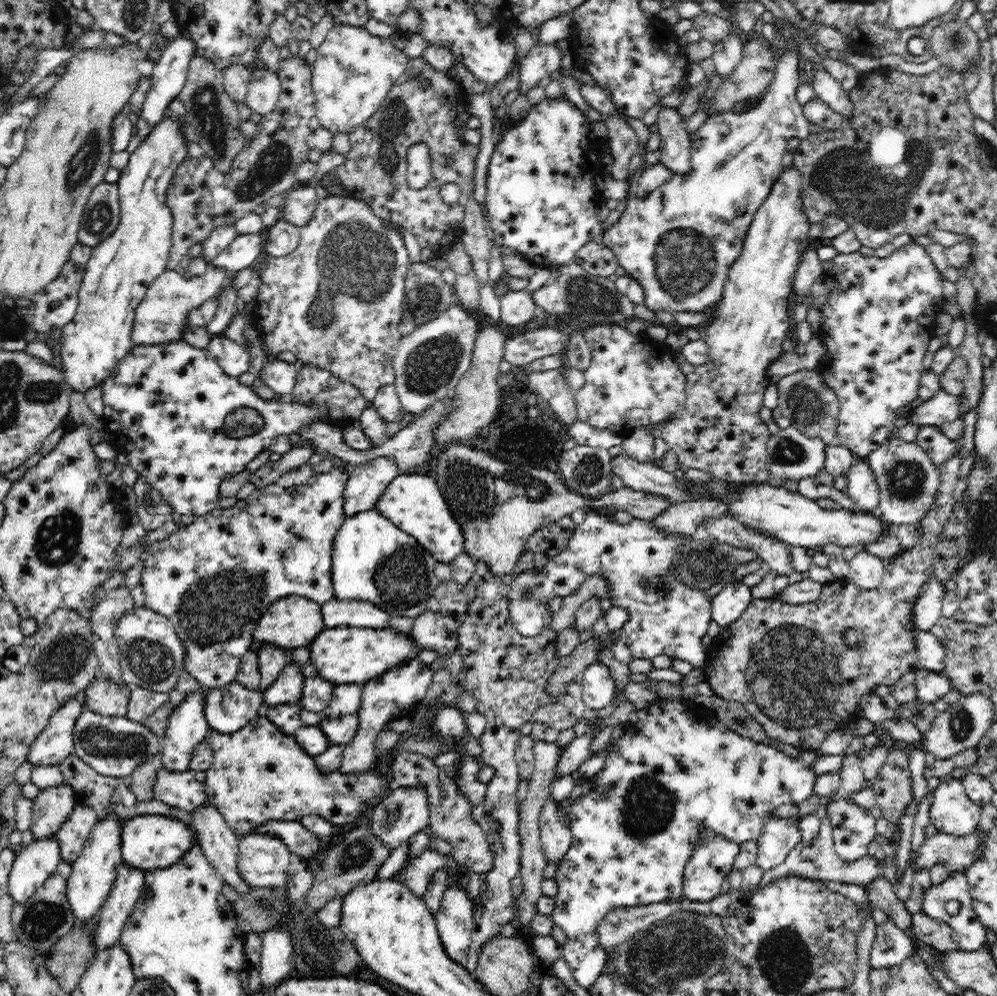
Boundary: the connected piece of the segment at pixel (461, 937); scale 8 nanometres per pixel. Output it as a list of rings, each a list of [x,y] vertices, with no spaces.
[[[454,883],[451,888],[445,890],[441,905],[434,914],[440,942],[446,955],[452,961],[463,965],[468,958],[474,928],[474,902],[465,889]]]

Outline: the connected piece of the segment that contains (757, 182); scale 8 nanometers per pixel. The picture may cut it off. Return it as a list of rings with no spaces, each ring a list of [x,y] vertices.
[[[787,47],[781,52],[781,57],[776,66],[774,79],[762,99],[760,104],[756,108],[751,110],[736,113],[736,112],[722,112],[710,116],[706,123],[697,130],[698,138],[691,142],[691,165],[690,172],[680,175],[672,175],[672,178],[661,184],[659,188],[653,190],[648,194],[640,194],[637,197],[628,199],[626,209],[621,213],[620,218],[609,226],[606,230],[601,232],[598,241],[608,249],[612,250],[616,255],[618,266],[621,266],[625,270],[625,274],[628,277],[632,277],[640,283],[642,291],[644,291],[643,304],[646,308],[650,309],[654,314],[657,312],[669,312],[673,316],[678,312],[702,312],[706,308],[716,306],[723,297],[724,283],[728,276],[730,267],[734,264],[734,261],[740,256],[742,252],[742,244],[744,242],[744,236],[748,227],[754,218],[756,211],[758,211],[764,203],[764,200],[771,194],[772,184],[776,182],[776,178],[780,176],[780,170],[782,170],[782,156],[786,151],[786,145],[788,140],[796,137],[799,139],[808,139],[811,136],[810,126],[811,123],[804,117],[802,113],[802,105],[800,105],[795,98],[796,88],[800,85],[798,82],[798,64],[799,59],[798,50],[794,47]]]

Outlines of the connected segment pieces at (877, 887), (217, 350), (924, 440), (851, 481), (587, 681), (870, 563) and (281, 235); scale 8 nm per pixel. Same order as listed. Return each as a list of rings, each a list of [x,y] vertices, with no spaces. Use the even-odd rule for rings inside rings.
[[[884,877],[876,878],[862,887],[864,887],[866,897],[872,905],[881,908],[888,916],[893,916],[895,925],[904,930],[906,934],[910,934],[912,915],[906,912],[904,903],[895,896],[896,889],[888,880]]]
[[[223,334],[214,335],[207,349],[215,355],[222,370],[232,377],[240,376],[250,366],[248,351]]]
[[[920,426],[915,443],[929,454],[935,465],[946,462],[956,453],[959,454],[961,449],[958,441],[950,439],[942,433],[940,427],[935,426]]]
[[[856,457],[850,470],[846,472],[846,478],[846,493],[853,503],[862,510],[875,511],[879,502],[879,488],[868,461]]]
[[[597,662],[583,673],[580,682],[583,690],[582,700],[591,714],[606,708],[617,694],[612,674],[606,666]]]
[[[863,551],[854,556],[849,564],[846,580],[859,589],[876,591],[885,574],[883,559]]]
[[[280,218],[264,233],[266,237],[264,250],[272,257],[290,254],[299,245],[301,237],[299,228],[284,218]]]

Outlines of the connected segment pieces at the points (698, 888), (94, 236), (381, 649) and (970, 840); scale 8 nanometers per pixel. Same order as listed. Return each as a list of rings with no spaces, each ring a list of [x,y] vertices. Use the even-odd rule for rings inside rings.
[[[710,835],[687,862],[683,872],[683,896],[694,902],[708,902],[718,896],[738,850],[738,843]]]
[[[100,183],[90,194],[77,232],[78,243],[94,248],[116,230],[120,222],[116,183]]]
[[[334,626],[320,630],[308,644],[308,661],[316,669],[317,676],[334,686],[340,684],[360,684],[384,675],[410,658],[421,657],[423,650],[410,636],[400,634],[394,629],[356,628],[354,626]]]
[[[936,833],[925,839],[918,858],[917,868],[932,868],[934,864],[945,864],[951,871],[965,871],[974,862],[972,852],[980,844],[980,835],[970,833],[966,836],[954,836]]]

